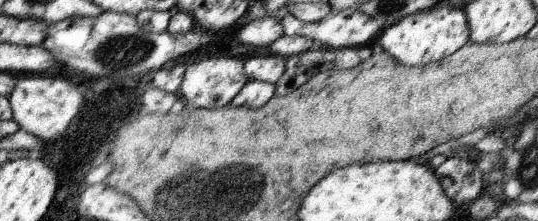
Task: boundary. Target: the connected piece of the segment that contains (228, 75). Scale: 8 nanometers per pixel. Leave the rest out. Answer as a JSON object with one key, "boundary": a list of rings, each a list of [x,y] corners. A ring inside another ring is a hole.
{"boundary":[[[207,58],[207,60],[201,60],[201,62],[189,64],[189,66],[185,66],[183,80],[179,84],[176,95],[185,98],[185,102],[193,108],[225,106],[248,81],[243,70],[243,63],[237,58]]]}

